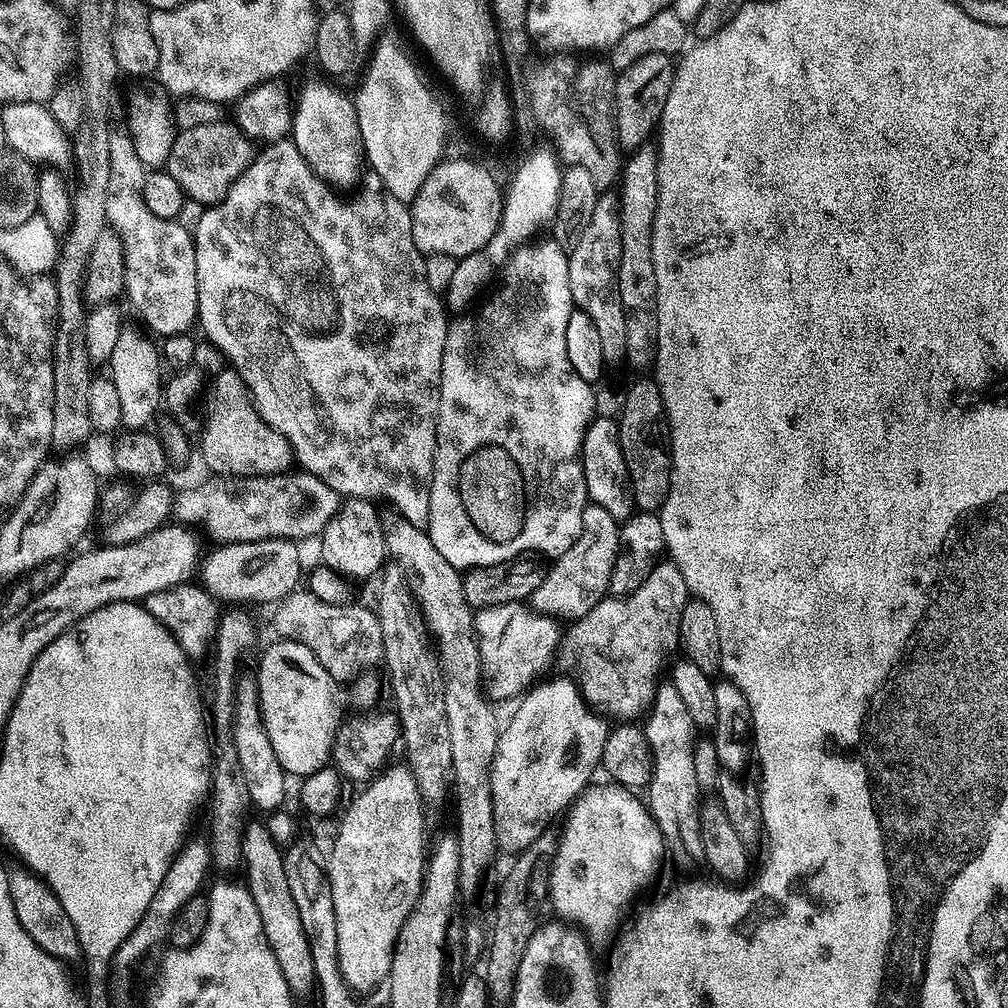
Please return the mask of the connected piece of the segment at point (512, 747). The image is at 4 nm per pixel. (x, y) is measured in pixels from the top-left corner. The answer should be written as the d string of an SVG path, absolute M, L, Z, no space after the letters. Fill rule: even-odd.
M548 680L527 689L508 725L505 723L499 729L492 764L493 818L497 845L509 854L531 849L535 840L547 830L548 823L589 787L588 779L601 767L603 747L610 731L609 721L590 707L579 687L569 680Z

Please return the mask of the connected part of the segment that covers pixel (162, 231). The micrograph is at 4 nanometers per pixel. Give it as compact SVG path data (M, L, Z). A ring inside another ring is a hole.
M116 138L113 139L110 146L110 182L106 185L106 214L110 218L116 218L116 216L124 216L124 221L118 225L118 231L120 234L120 241L122 242L122 250L124 251L124 292L130 303L136 307L136 312L157 332L160 338L166 336L178 336L189 331L188 328L191 324L195 325L198 320L198 274L196 273L196 241L193 233L186 229L183 229L176 220L163 220L158 218L154 214L150 214L149 208L146 206L146 202L142 198L142 182L144 181L144 173L146 167L142 162L138 160L138 155L134 152L134 146L128 138Z

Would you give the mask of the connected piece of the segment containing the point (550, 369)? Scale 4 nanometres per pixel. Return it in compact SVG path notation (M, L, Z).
M551 238L539 240L520 244L508 257L502 268L504 273L500 276L500 285L497 286L496 292L489 291L483 297L484 305L477 312L465 311L457 315L460 317L457 320L453 319L448 325L446 346L442 354L440 409L436 412L436 449L432 463L430 522L426 531L435 549L459 570L494 566L525 554L539 554L544 558L566 554L566 550L570 550L570 546L574 546L574 542L582 534L582 510L590 502L586 478L582 474L580 451L586 430L592 425L598 409L596 396L592 393L593 385L578 378L574 366L570 366L570 357L566 355L566 326L570 323L570 314L574 311L570 294L568 252L561 248L557 240Z

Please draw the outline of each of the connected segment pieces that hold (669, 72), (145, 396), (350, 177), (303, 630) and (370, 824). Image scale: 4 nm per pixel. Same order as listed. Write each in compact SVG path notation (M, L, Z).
M646 54L646 58L638 58L638 62L634 62L634 66L623 69L617 75L616 78L616 98L614 101L614 123L616 125L616 142L620 145L621 149L624 150L637 150L645 147L649 143L648 139L653 139L654 133L659 129L660 119L662 118L662 110L666 106L666 98L670 98L670 86L672 85L672 79L676 73L676 64L674 63L673 57L667 56L666 54Z
M132 328L121 329L118 342L108 363L108 372L117 387L121 400L122 426L129 431L145 429L157 408L162 404L164 373L159 349L150 340L140 340L139 334Z
M332 84L306 85L294 100L290 139L298 146L302 158L306 158L310 170L333 189L344 190L340 188L348 188L361 179L364 143L358 130L356 101L349 93L347 96L339 92Z
M307 590L291 592L275 605L275 635L285 640L302 642L302 646L314 650L314 658L322 662L333 680L353 681L359 674L371 669L371 664L379 665L384 655L382 630L375 611L371 607L359 608L358 604L322 602L322 598L314 598L314 594Z
M390 766L386 768L375 780L368 781L359 789L360 793L352 800L352 805L344 812L340 820L340 829L336 832L336 841L332 844L332 853L326 856L326 867L328 870L328 881L330 882L330 894L334 902L334 918L338 918L338 966L342 972L342 978L348 983L353 993L368 992L385 983L388 972L392 968L392 955L396 950L396 939L398 938L406 918L414 910L414 906L420 897L420 886L424 882L424 870L426 867L426 844L424 848L424 812L425 805L420 798L420 788L416 779L412 777L412 771L407 766Z

